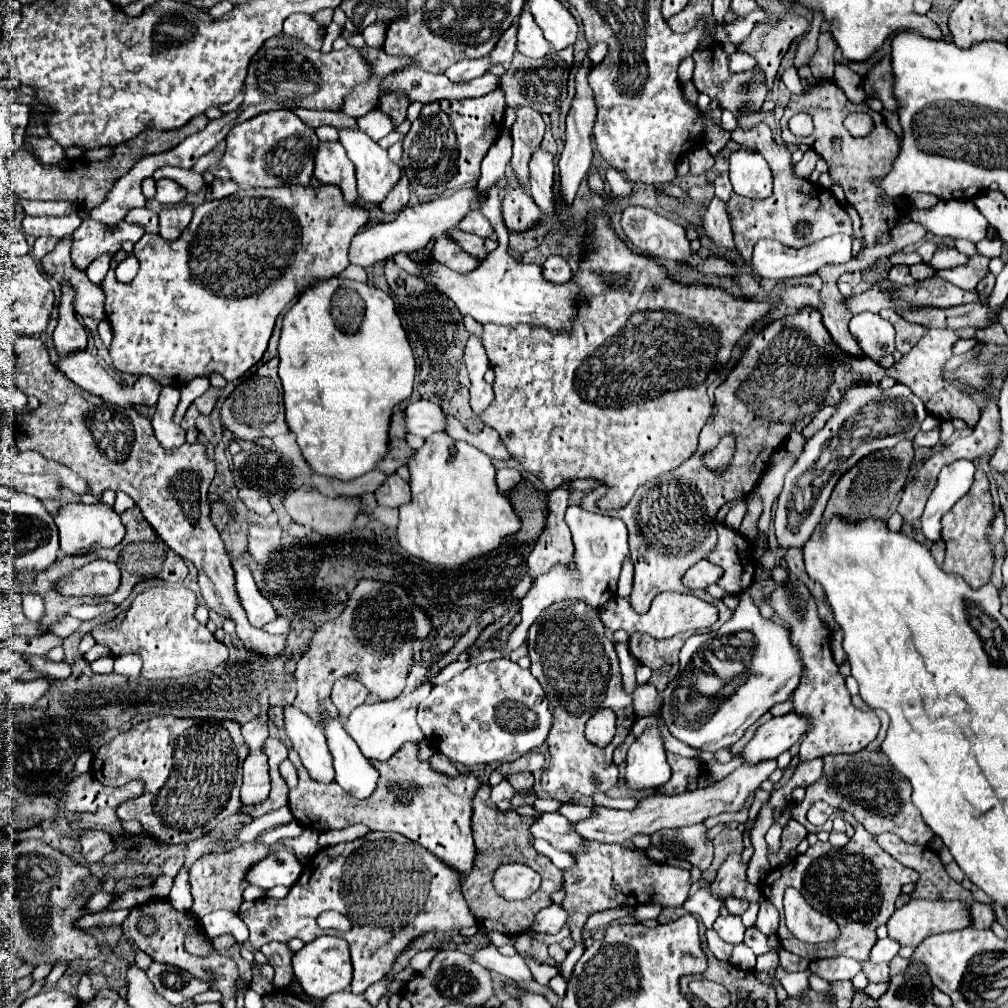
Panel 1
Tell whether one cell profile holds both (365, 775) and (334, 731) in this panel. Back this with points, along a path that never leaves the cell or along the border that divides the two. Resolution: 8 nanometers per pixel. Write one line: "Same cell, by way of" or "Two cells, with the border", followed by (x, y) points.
Same cell, by way of (352, 756)

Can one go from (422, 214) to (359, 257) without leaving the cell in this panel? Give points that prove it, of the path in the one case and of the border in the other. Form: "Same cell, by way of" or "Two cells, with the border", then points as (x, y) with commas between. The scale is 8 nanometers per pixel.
Same cell, by way of (391, 231)

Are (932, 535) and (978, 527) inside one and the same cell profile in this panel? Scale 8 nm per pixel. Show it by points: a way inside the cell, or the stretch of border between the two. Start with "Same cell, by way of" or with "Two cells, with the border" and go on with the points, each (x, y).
Two cells, with the border (941, 539), (941, 519), (964, 494), (970, 491), (975, 471), (978, 467)

